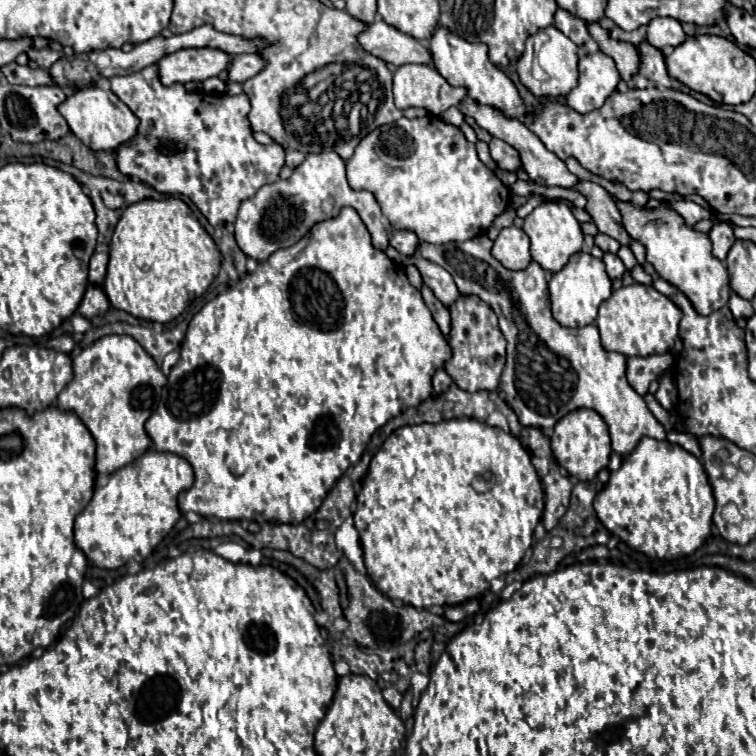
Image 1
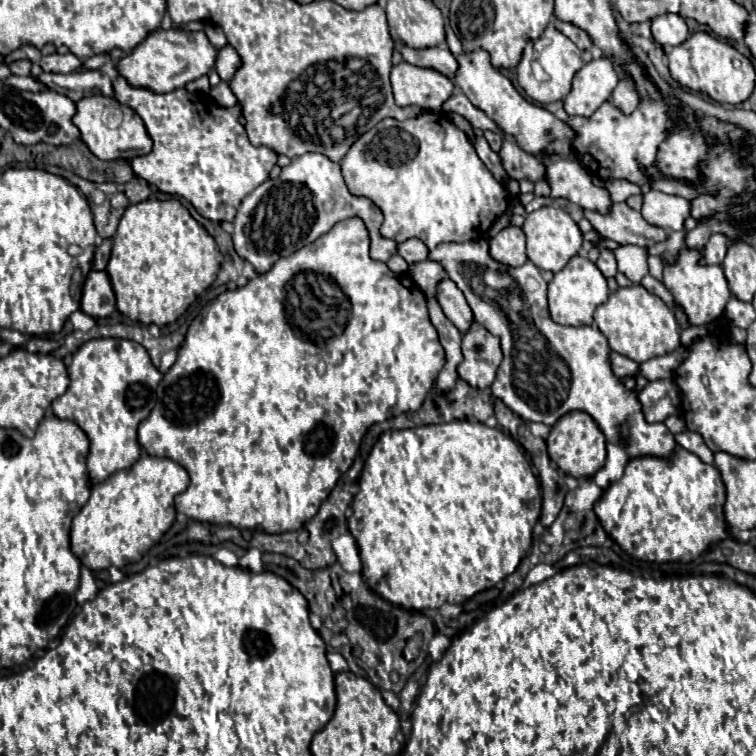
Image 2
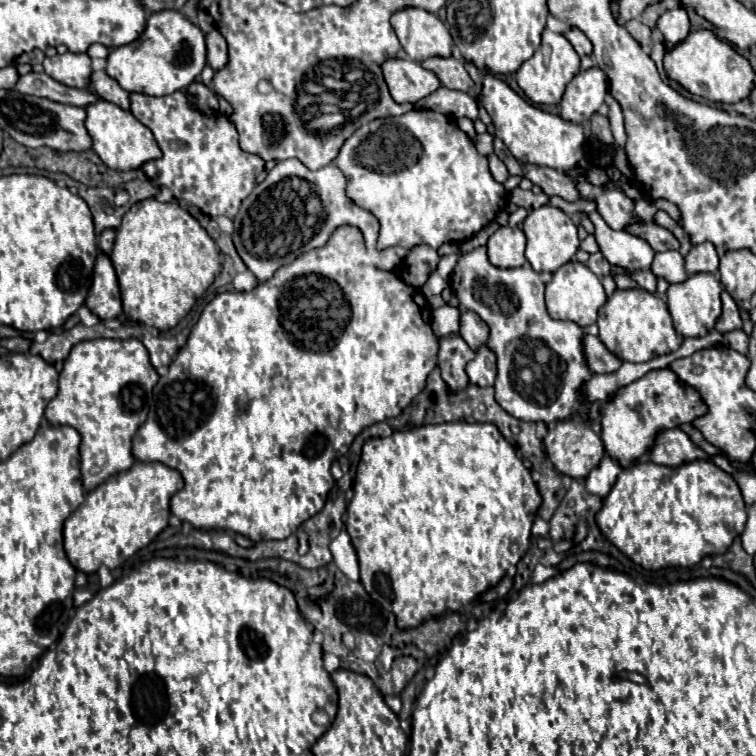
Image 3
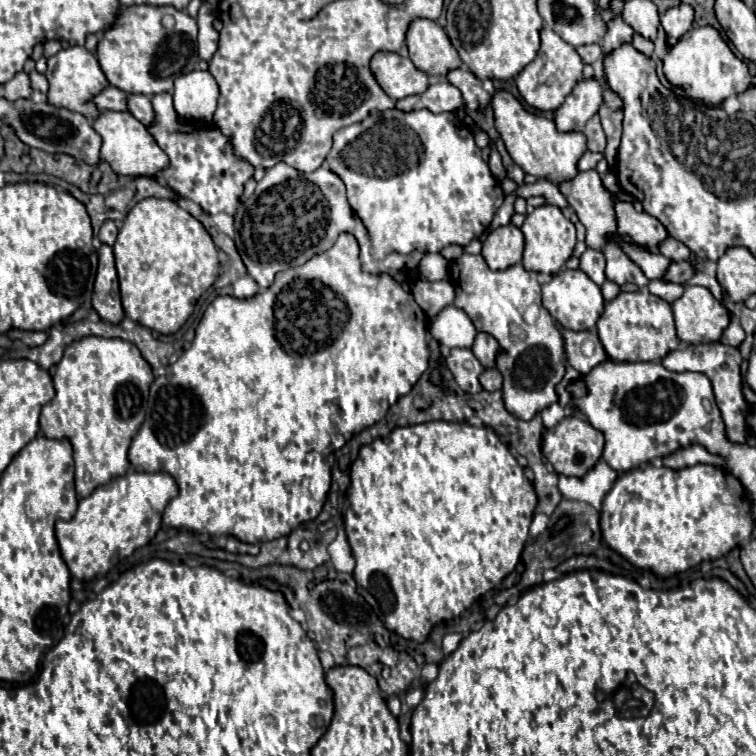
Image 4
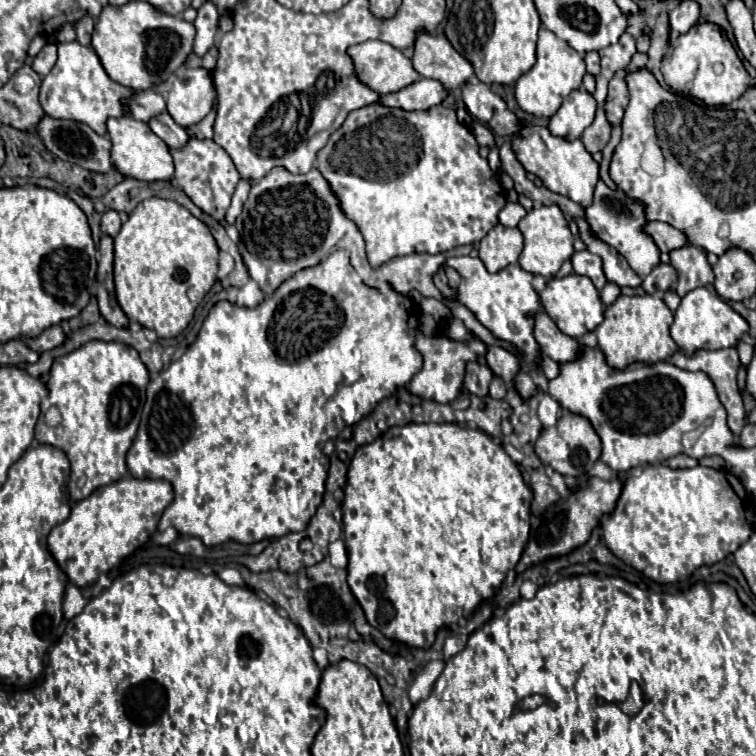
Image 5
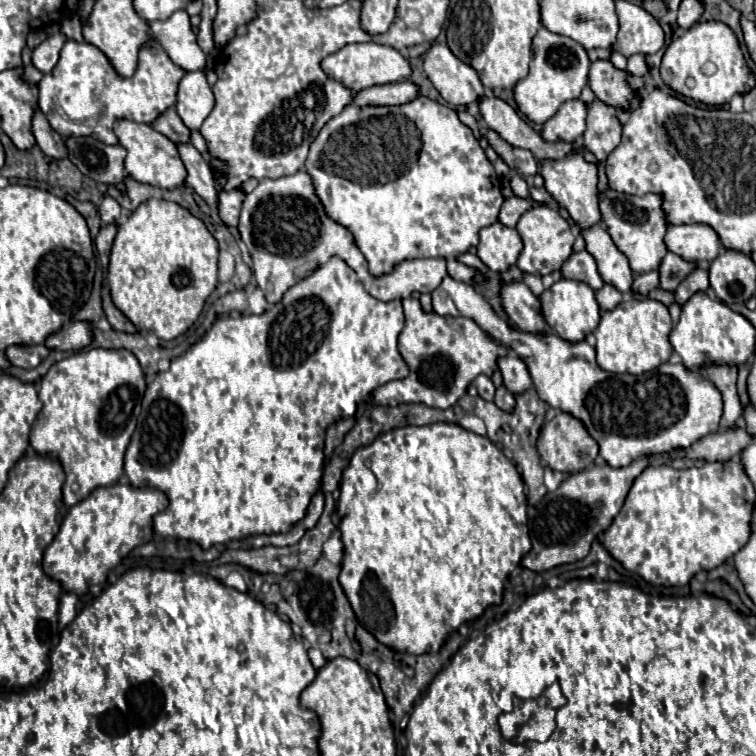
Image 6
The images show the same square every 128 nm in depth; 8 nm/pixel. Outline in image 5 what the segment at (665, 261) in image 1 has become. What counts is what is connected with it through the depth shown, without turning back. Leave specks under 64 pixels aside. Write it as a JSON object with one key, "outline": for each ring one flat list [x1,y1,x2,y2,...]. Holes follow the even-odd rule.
{"outline":[[696,288,682,298,674,314,674,324,670,326,670,336,678,344,680,352,692,356,698,350,734,348,748,334,748,328,748,322,738,312,734,312,724,300,720,300,714,292,706,288]]}

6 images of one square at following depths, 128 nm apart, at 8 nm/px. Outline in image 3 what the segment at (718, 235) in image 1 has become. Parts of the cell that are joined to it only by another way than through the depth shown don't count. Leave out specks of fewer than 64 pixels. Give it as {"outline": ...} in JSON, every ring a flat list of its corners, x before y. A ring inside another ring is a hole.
{"outline":[[698,244,692,246,690,252,684,256,684,268,686,274,716,274,718,272,718,256,716,248,712,244]]}

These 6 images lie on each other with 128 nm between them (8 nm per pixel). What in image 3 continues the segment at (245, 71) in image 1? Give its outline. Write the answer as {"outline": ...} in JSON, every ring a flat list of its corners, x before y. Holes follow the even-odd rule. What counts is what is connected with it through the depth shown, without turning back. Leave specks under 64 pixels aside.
{"outline":[[212,30,206,34,206,62,210,68,224,68,228,62,228,50,226,40,218,30]]}

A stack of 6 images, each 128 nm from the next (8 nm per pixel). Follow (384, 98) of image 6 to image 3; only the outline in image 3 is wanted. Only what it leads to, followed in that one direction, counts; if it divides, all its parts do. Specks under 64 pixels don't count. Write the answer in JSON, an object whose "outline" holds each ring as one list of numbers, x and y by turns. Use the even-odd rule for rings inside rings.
{"outline":[[440,86,430,96,418,100,414,104,414,108,428,108,428,110,452,116,454,120,458,120,462,116,468,116,470,120,478,118,478,104,468,92,450,90,450,88,444,88,444,86]]}

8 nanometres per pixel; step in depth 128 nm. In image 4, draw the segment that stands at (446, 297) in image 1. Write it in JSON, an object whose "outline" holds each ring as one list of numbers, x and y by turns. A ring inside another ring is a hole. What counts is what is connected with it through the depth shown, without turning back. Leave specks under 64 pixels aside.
{"outline":[[480,332,480,334,476,336,476,340,474,340,472,352,474,352,474,356,482,362,484,368,494,368,494,366,496,366,496,356,498,356,498,352,500,352,500,346,496,344,496,340,492,340,492,336]]}

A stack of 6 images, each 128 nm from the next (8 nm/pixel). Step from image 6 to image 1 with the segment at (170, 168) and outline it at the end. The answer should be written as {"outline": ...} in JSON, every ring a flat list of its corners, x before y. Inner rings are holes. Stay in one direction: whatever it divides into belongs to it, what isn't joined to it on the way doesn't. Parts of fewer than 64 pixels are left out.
{"outline":[[90,86,84,90,78,90,76,94,68,96,64,104,60,104,60,114,66,118,70,130,92,150,104,150,114,152,124,142,132,140,138,130,138,118,134,112,110,90,104,90,100,86]]}

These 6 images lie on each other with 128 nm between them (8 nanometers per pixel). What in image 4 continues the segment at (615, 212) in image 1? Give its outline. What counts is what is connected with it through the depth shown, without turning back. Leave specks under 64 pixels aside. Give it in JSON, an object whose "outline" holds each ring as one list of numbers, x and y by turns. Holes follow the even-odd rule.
{"outline":[[674,238,664,240,664,244,660,244,660,252,672,262,686,262,686,260,692,258,692,250,686,244,680,244]]}

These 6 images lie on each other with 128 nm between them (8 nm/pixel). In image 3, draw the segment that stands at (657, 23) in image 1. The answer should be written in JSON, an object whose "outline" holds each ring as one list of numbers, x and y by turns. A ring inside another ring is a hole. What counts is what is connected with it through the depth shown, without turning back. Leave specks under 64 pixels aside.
{"outline":[[680,6,676,10,668,10,658,18,658,30,664,36,664,42,670,46,680,44,690,32,690,20,686,10]]}

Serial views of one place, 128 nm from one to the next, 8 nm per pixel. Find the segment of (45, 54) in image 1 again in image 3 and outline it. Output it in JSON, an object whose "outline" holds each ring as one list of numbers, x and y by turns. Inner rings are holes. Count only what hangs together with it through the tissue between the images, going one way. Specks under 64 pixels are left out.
{"outline":[[64,52,44,60,44,72,56,82,72,88,88,88,92,76,92,60,88,54]]}

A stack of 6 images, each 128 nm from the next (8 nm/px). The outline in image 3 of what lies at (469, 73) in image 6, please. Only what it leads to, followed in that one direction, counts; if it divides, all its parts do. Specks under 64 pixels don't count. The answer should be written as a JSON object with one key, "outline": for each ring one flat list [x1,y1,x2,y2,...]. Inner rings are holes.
{"outline":[[404,8,392,16,392,26,414,62,424,62,432,56,452,56,452,36,436,14,422,8]]}

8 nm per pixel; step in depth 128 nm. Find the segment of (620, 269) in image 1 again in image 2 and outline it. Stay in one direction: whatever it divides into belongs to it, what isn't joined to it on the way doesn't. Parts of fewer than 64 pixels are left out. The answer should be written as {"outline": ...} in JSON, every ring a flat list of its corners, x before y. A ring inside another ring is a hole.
{"outline":[[602,248,600,250,600,258,596,260,596,266,598,266,598,270,606,276,606,278,612,278,612,276,616,276,616,258,614,258,614,254,612,254,612,250,608,250,608,248]]}

